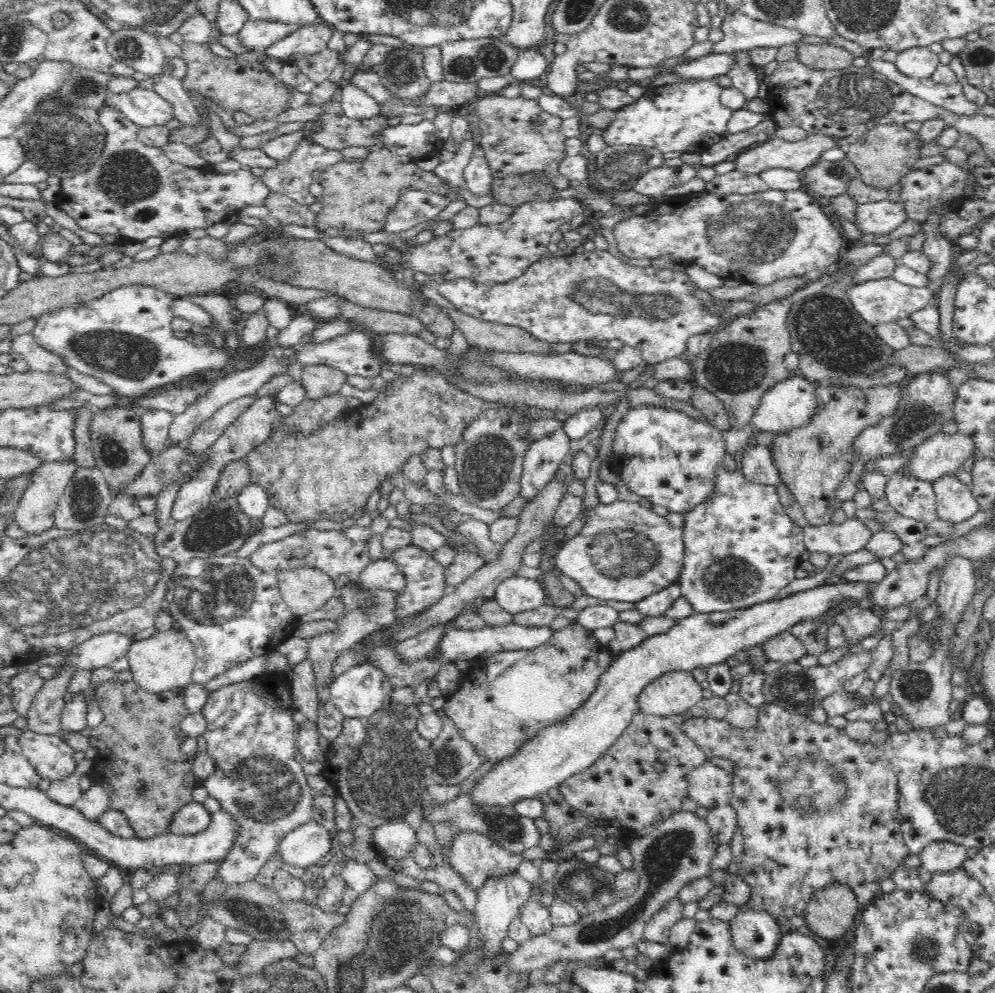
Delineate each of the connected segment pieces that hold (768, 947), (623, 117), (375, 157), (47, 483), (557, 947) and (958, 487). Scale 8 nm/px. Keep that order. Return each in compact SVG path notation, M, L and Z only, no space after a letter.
M740 912L729 921L729 929L732 945L754 959L772 956L783 938L780 925L766 912Z
M718 77L651 86L633 103L615 111L615 118L603 130L604 140L610 146L640 145L657 148L663 153L700 153L728 135L725 128L733 110L722 104L722 90L724 87L718 84Z
M386 146L380 152L370 152L366 158L357 158L353 162L344 159L326 167L326 170L312 172L314 181L318 182L324 189L323 208L316 215L314 228L325 232L327 229L335 228L348 235L351 231L381 232L384 230L384 220L388 212L398 202L400 189L409 185L409 181L421 176L426 181L426 188L432 193L438 194L442 189L442 197L449 196L449 190L441 178L435 172L420 171L415 160L408 156L399 156L389 150Z
M72 459L55 462L44 462L29 476L29 481L21 494L18 506L13 513L13 522L26 529L26 534L38 534L48 530L54 524L54 511L59 498L64 494L66 485L72 480L76 470L80 468Z
M676 812L650 834L635 837L627 844L637 876L637 889L632 896L614 899L600 910L592 911L568 926L553 926L548 932L536 935L522 943L516 952L503 953L505 964L512 974L528 974L560 960L584 962L603 955L610 949L624 950L635 947L644 938L646 922L666 902L676 897L680 887L688 881L710 876L711 860L716 848L709 844L709 828L696 813Z
M946 474L933 482L937 518L957 525L972 518L979 504L968 485L953 474Z

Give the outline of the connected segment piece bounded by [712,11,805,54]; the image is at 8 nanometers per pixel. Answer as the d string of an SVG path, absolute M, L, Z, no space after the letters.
M734 11L723 18L723 38L714 44L712 52L731 54L735 50L753 48L780 48L788 44L799 44L804 33L776 23L753 19L744 13Z

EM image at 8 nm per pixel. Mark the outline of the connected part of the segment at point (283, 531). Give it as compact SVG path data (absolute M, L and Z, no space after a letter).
M290 521L288 524L280 527L262 527L254 531L252 536L234 553L238 558L249 558L263 544L274 542L285 536L300 533L310 528L313 522L300 522L300 524Z

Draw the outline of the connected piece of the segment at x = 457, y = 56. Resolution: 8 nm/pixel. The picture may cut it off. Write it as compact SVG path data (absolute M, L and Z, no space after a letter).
M474 38L472 40L452 41L441 44L439 47L441 48L442 76L444 80L450 82L477 81L481 78L509 74L510 67L515 63L520 51L510 46L502 38Z

